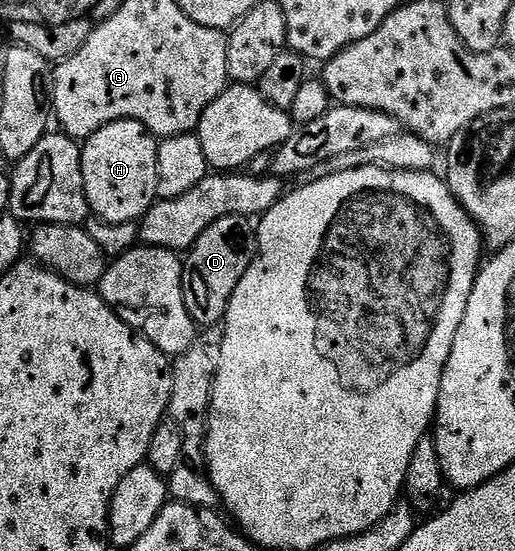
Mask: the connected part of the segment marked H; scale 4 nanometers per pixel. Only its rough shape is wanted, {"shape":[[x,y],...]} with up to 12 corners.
{"shape":[[130,118],[81,146],[89,209],[137,222],[158,201],[155,135]]}

